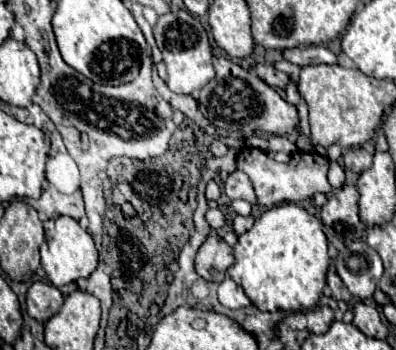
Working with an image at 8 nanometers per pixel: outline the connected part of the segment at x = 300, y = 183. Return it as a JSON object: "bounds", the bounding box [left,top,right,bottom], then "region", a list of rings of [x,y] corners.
{"bounds":[238,145,332,207],"region":[[[244,145],[238,151],[238,169],[244,171],[256,191],[258,197],[258,205],[264,207],[272,207],[272,205],[280,205],[280,203],[300,203],[304,199],[310,199],[314,193],[332,193],[332,185],[328,183],[326,175],[328,175],[328,159],[318,155],[316,151],[296,151],[296,155],[292,155],[292,159],[288,163],[278,163],[274,161],[270,155],[266,155],[260,149],[248,147]]]}

